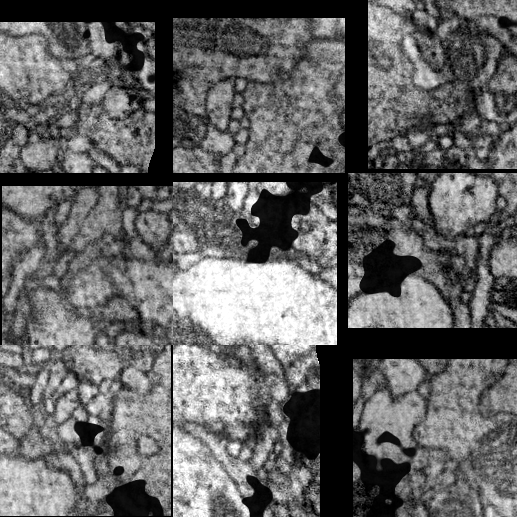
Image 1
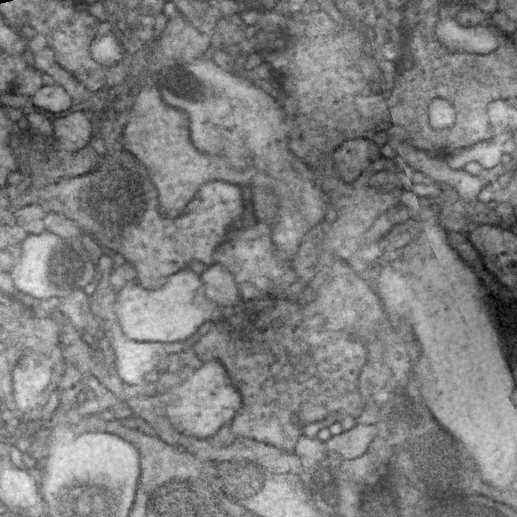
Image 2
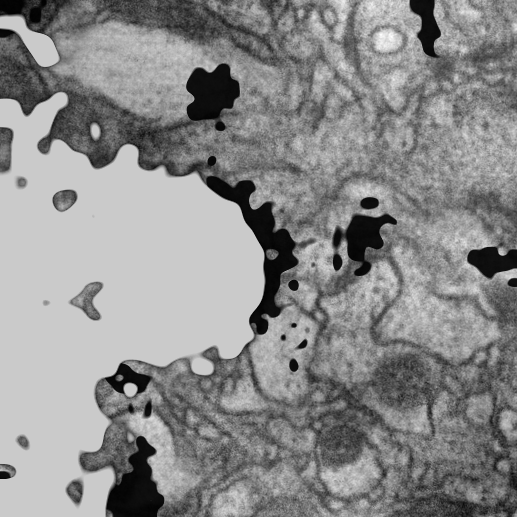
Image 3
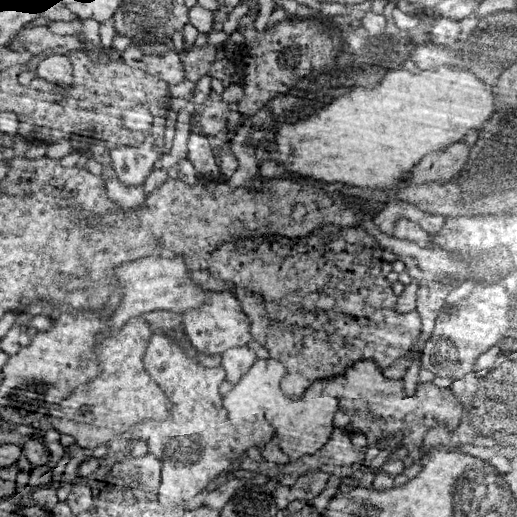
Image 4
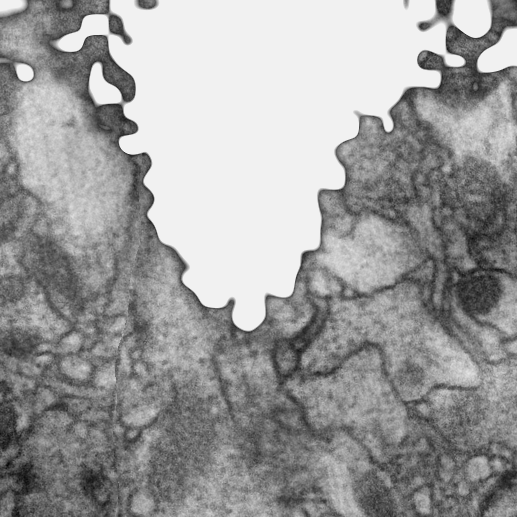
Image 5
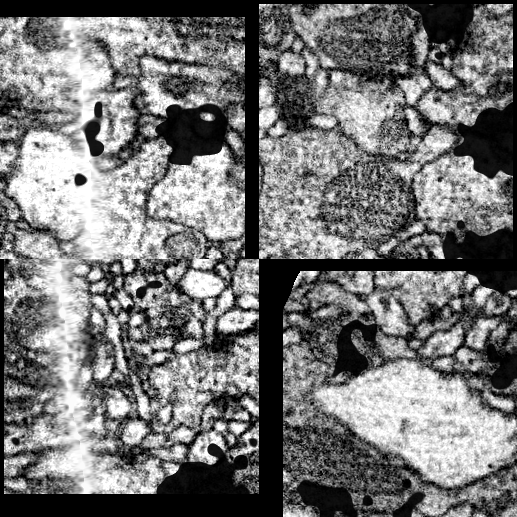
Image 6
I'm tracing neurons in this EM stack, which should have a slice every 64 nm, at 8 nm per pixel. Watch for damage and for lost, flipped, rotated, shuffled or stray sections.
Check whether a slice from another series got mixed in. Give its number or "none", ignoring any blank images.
none

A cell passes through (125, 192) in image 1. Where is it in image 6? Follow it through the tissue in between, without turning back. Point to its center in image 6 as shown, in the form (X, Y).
(176, 454)

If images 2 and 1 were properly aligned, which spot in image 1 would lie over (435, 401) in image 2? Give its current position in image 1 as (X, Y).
(238, 344)

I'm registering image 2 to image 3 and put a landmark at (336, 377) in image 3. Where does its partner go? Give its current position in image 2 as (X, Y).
(132, 260)

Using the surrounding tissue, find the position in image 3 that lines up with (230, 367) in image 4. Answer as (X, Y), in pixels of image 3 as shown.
(312, 297)

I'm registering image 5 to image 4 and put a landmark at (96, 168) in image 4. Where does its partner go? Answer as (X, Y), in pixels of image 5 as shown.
(134, 430)

